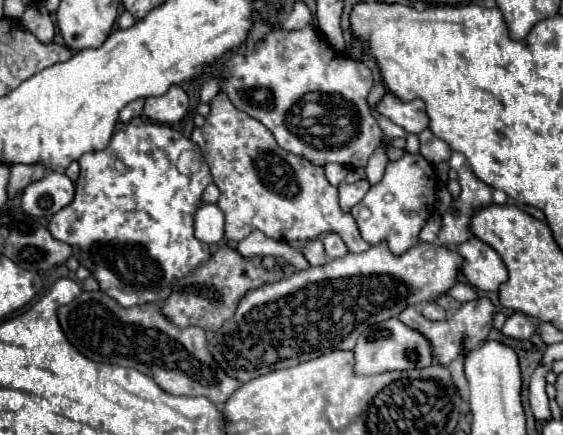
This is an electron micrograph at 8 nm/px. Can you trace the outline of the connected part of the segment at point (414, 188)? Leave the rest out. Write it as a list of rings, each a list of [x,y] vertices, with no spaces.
[[[404,154],[396,162],[388,162],[382,182],[374,184],[368,194],[356,204],[350,214],[354,216],[362,238],[368,244],[378,244],[378,240],[390,240],[394,252],[406,252],[410,244],[418,244],[420,230],[428,222],[436,204],[436,174],[428,160],[420,154]]]

